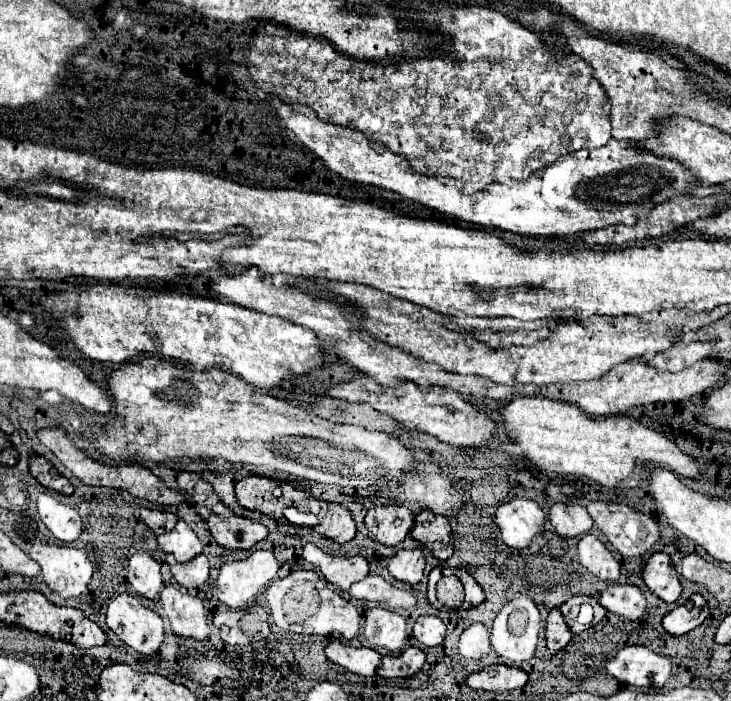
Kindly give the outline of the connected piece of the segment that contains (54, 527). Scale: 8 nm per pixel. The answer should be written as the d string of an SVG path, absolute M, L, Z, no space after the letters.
M40 494L36 500L38 514L46 528L60 540L60 542L74 542L80 538L84 526L78 510L72 506L60 504L50 494Z

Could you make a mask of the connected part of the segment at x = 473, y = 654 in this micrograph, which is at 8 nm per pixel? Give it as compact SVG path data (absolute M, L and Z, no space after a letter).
M480 622L470 624L470 626L460 634L458 650L460 650L460 656L472 658L472 660L478 660L478 658L486 656L486 654L492 650L492 648L490 648L490 640L488 640L488 630L486 630L486 626L480 624Z

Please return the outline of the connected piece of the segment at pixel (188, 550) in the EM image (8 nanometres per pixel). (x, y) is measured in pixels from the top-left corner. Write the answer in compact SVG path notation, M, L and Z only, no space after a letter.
M178 520L176 528L172 532L166 532L166 534L158 536L156 540L158 540L158 546L166 554L174 554L174 558L178 562L188 562L194 556L202 554L202 542L198 540L194 530L184 520Z

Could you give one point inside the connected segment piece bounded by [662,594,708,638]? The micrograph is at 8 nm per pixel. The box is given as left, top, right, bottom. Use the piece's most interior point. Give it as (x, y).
(688, 616)

